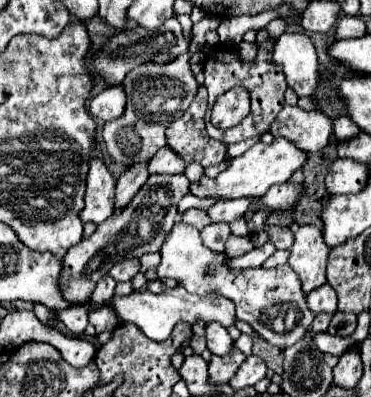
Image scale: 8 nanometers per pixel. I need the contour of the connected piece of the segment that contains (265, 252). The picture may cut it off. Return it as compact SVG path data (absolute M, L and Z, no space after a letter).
M268 240L264 246L260 248L254 248L252 252L244 254L244 256L238 256L232 260L232 264L236 264L236 268L258 268L264 264L266 258L270 258L274 254L274 244Z

